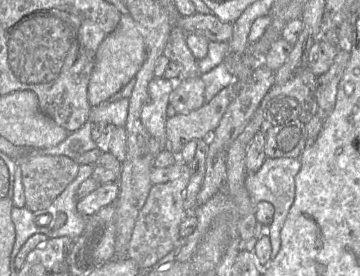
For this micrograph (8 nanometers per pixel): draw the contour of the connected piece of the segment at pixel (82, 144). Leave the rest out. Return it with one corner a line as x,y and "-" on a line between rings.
87,120
78,130
69,133
61,143
48,148
28,150
26,155
64,155
75,161
81,154
96,148
91,137
93,122

